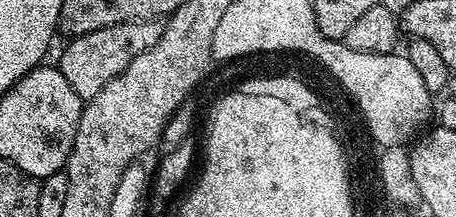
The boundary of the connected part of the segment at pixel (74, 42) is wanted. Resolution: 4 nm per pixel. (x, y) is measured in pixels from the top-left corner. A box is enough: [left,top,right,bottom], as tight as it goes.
[58,19,161,103]

